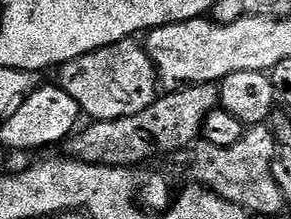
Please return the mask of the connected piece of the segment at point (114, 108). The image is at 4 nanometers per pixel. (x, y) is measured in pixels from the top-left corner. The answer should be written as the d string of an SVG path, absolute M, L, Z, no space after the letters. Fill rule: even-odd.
M138 40L118 41L109 47L101 47L97 51L86 53L58 66L59 78L57 78L57 84L60 89L65 90L69 95L73 95L73 99L77 99L77 107L84 118L91 121L121 119L129 115L137 115L137 111L145 111L145 107L149 107L155 101L157 96L155 65L149 59L146 48L140 42L138 45L135 41Z

